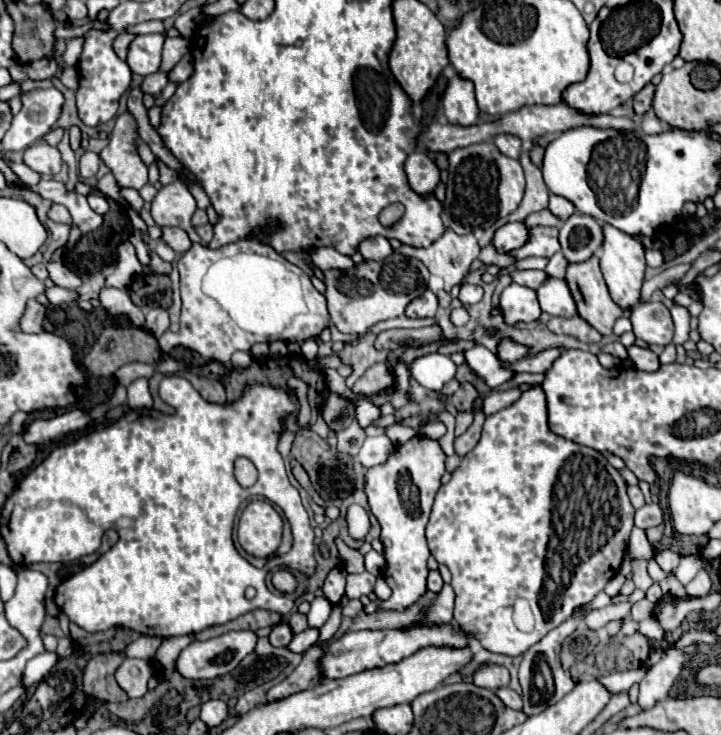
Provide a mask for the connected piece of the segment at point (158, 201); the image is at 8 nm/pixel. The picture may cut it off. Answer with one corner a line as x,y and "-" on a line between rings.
180,180
164,186
152,200
152,218
158,226
188,228
196,212
196,200

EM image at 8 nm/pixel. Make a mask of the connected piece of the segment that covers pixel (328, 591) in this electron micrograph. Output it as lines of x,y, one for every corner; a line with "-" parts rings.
334,568
334,570
328,574
328,578
326,578
324,586
322,586
322,592
324,592
324,596
330,600
332,606
338,606
338,604
340,604
340,600
342,600
342,596
344,596
344,584
346,584
346,572

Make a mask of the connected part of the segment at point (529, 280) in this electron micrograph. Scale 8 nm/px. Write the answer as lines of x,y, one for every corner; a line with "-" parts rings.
514,270
510,274
510,278
512,278
512,282
516,282
520,286
536,288
546,278
546,272
544,270

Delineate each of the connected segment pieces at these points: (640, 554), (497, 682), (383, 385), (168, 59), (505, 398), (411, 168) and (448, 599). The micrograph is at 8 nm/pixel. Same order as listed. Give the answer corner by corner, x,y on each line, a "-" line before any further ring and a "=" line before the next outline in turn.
634,526
634,530
630,534
630,546
627,547
627,554
630,559
645,559
651,560
654,549
648,538
646,532
=
484,664
474,672
474,684
480,688
496,690
500,686
508,686
508,682
510,682
508,670
498,664
=
374,364
356,384
354,384
354,392
364,392
364,394
372,394
372,392
380,392
392,386
392,376
386,370
386,364
=
181,36
175,38
166,37
163,44
160,70
164,70
164,72
172,70
180,62
180,58
190,52
190,48
192,48
191,42
=
518,388
516,390
506,390
506,392
496,392
496,394
492,394
484,400
484,410
482,412
486,416
492,416
502,408
512,406
512,402
516,402
516,398
520,398
520,394
522,394
522,390
518,390
=
420,150
412,152
406,158
404,170
408,176
408,184
416,194
420,194
420,196
434,194
434,190
440,182
440,172
438,172
438,166
424,152
420,152
=
444,584
436,602
428,608
422,624
448,624
452,622
452,606
454,606
454,590
450,584

